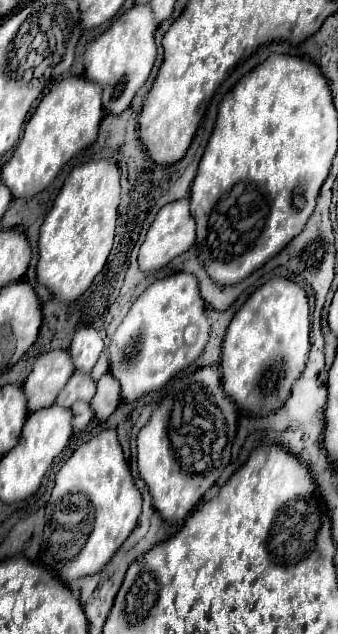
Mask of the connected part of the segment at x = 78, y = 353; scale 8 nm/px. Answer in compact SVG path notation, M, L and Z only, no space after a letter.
M80 327L70 345L70 357L78 371L90 373L102 353L102 335L92 327Z

